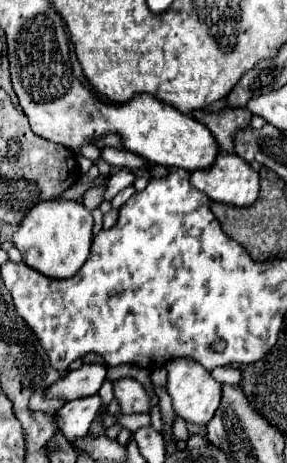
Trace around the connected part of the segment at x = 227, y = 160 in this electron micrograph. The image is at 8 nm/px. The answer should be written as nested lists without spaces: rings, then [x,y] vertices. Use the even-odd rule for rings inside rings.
[[[219,153],[211,167],[193,171],[191,185],[213,201],[247,207],[257,199],[259,193],[259,175],[237,155]]]

